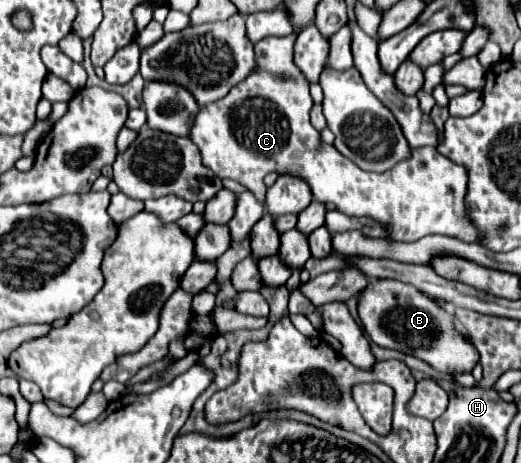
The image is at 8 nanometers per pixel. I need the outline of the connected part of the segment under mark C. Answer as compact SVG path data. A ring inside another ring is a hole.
M291 33L287 37L265 37L255 43L255 55L259 61L259 73L247 77L235 85L227 97L201 107L197 119L191 127L189 139L199 147L203 155L203 165L209 167L217 177L227 177L239 181L247 191L251 191L261 205L265 205L265 183L263 177L271 171L279 175L291 173L295 177L303 177L313 191L313 197L323 203L333 203L337 211L349 217L369 215L375 221L383 221L391 225L393 241L417 241L425 235L449 235L463 243L479 243L481 235L477 227L471 223L467 207L463 203L467 193L467 169L451 163L437 149L415 149L415 157L411 161L401 161L395 169L387 173L371 173L359 169L353 161L343 157L333 145L321 141L319 131L309 121L309 111L313 107L313 99L309 95L309 81L293 63L293 45L297 35Z

